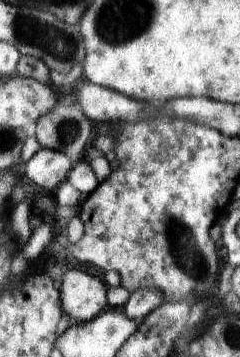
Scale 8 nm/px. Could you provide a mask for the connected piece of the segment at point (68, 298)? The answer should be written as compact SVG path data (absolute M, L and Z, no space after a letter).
M70 270L59 281L63 312L70 319L75 319L77 323L93 321L105 310L107 290L97 277L79 270Z

